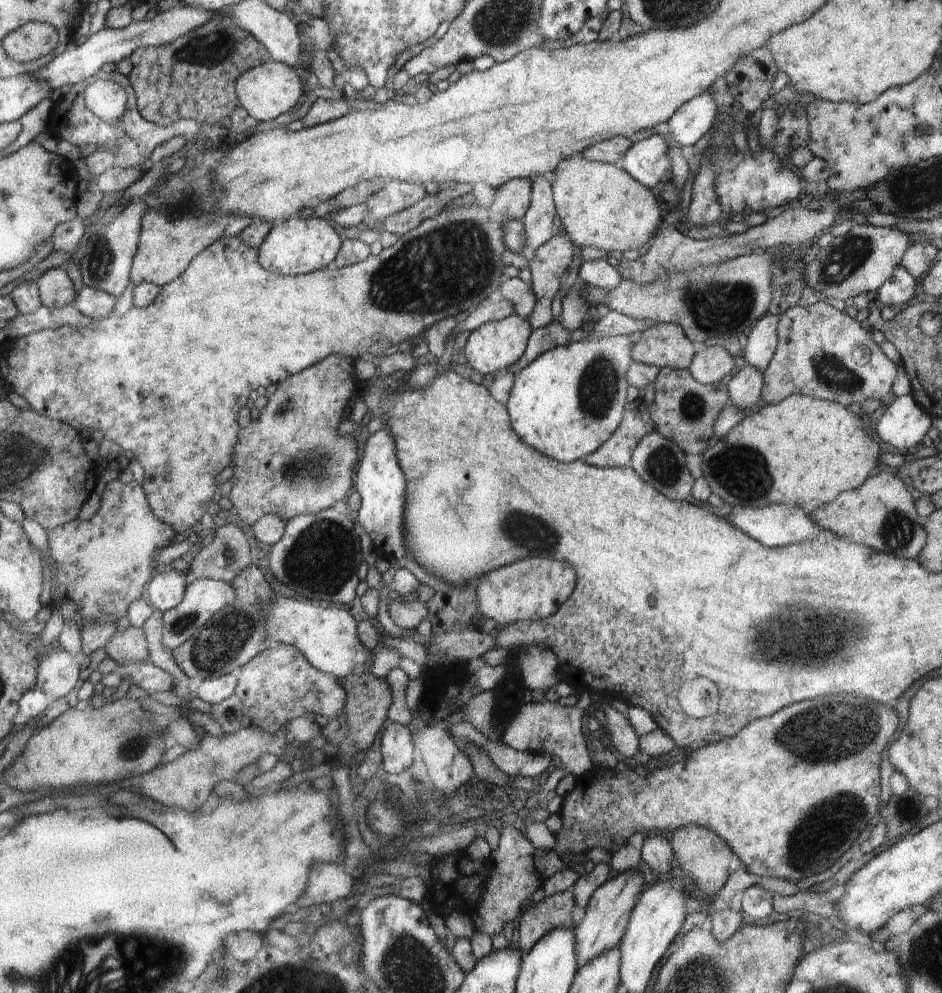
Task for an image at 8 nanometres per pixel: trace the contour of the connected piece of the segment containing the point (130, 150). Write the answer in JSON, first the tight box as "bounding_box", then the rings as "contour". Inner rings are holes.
{"bounding_box":[48,70,202,177],"contour":[[[119,70],[96,72],[92,78],[78,82],[70,87],[70,91],[63,93],[57,98],[56,107],[52,109],[52,114],[48,119],[48,132],[54,138],[61,138],[78,147],[82,145],[101,145],[102,150],[93,152],[87,159],[90,172],[97,177],[102,176],[111,168],[130,168],[137,166],[149,166],[149,158],[154,154],[154,150],[158,146],[162,146],[164,142],[172,140],[174,136],[185,136],[188,140],[193,140],[196,135],[202,132],[202,125],[196,119],[179,120],[176,124],[162,126],[150,122],[141,113],[138,105],[137,90],[129,76],[122,74]],[[109,79],[118,82],[126,87],[129,92],[129,103],[126,114],[116,124],[110,124],[100,119],[87,106],[86,94],[87,88],[96,80]]]}

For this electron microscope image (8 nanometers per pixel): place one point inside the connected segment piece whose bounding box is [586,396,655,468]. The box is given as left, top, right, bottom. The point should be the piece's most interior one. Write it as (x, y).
(617, 450)

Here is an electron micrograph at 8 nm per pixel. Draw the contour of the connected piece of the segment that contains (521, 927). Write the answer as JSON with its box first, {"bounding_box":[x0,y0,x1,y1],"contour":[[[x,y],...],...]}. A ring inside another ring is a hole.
{"bounding_box":[515,887,575,953],"contour":[[[572,887],[564,892],[546,897],[539,905],[526,909],[518,924],[519,938],[515,946],[523,953],[530,953],[534,946],[548,933],[552,933],[555,929],[572,928],[573,921],[570,912],[572,912],[572,907],[575,905],[574,892],[575,890]]]}

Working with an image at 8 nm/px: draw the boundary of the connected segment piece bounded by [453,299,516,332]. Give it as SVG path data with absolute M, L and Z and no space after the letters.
M490 299L482 301L463 322L457 323L453 332L474 330L490 321L501 321L507 316L516 315L514 305L506 299L493 302Z

